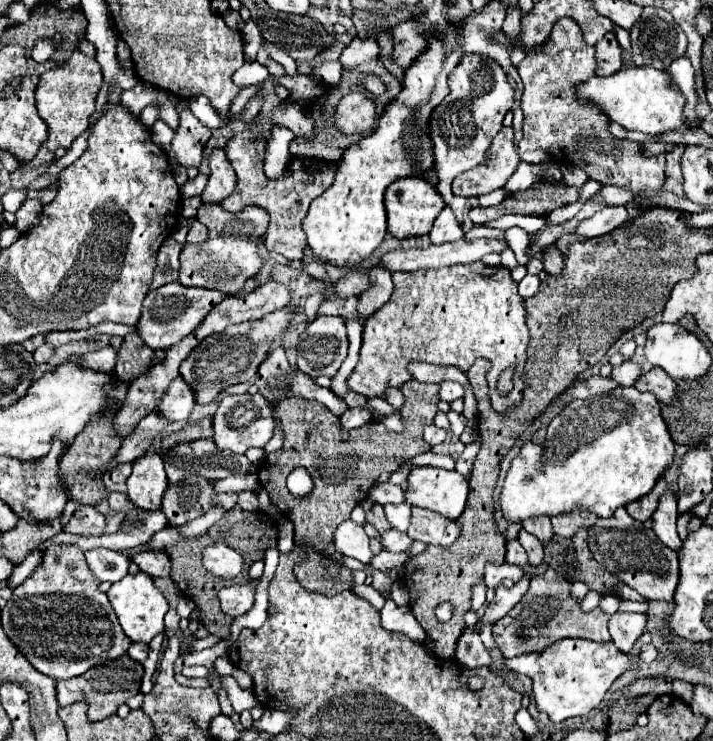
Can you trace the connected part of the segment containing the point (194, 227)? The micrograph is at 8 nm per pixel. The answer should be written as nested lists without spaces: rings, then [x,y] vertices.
[[[196,218],[192,220],[192,224],[190,224],[190,220],[188,220],[188,226],[190,226],[190,230],[188,230],[188,242],[190,242],[190,244],[200,244],[200,242],[208,236],[206,226],[200,224]]]

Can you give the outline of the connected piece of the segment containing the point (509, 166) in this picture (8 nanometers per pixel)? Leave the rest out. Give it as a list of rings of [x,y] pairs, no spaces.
[[[504,126],[494,136],[488,148],[488,158],[466,174],[454,178],[452,192],[454,196],[482,196],[492,190],[504,188],[520,162],[520,154],[514,146],[514,128]]]

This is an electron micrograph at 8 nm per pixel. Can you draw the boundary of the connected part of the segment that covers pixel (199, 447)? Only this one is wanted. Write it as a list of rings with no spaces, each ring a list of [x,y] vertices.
[[[202,438],[202,440],[194,440],[194,442],[186,442],[180,444],[176,448],[170,450],[170,454],[164,456],[166,462],[166,474],[168,480],[172,484],[182,482],[186,476],[190,474],[200,474],[206,480],[218,480],[218,478],[228,478],[234,474],[250,474],[250,460],[244,454],[234,454],[230,450],[218,450],[216,444],[210,438]]]

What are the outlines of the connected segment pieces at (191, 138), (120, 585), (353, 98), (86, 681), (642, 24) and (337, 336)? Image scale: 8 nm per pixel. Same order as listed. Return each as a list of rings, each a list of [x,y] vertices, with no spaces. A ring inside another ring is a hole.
[[[182,100],[184,108],[180,112],[180,124],[172,138],[172,152],[180,158],[182,166],[200,166],[202,148],[210,138],[210,128],[206,128],[188,108],[188,100]]]
[[[146,572],[126,574],[122,580],[114,582],[106,594],[108,594],[108,600],[110,600],[116,616],[118,616],[118,622],[120,622],[124,634],[132,642],[148,644],[156,634],[164,632],[164,616],[168,612],[168,602],[162,596],[162,592],[156,588],[154,578],[150,574],[146,574]]]
[[[348,92],[334,110],[334,126],[344,134],[367,134],[376,122],[376,102],[362,92]]]
[[[128,654],[124,658],[116,658],[114,662],[106,662],[102,666],[90,668],[86,674],[80,674],[70,680],[56,682],[58,690],[58,704],[60,706],[70,706],[76,702],[86,702],[88,704],[88,718],[90,720],[104,720],[112,714],[116,714],[118,706],[124,704],[128,698],[136,696],[140,692],[144,668],[140,662],[132,660]]]
[[[648,6],[630,30],[636,66],[660,68],[686,52],[686,34],[664,8]]]
[[[318,316],[300,334],[296,350],[304,374],[334,378],[348,352],[346,320],[342,316]]]

